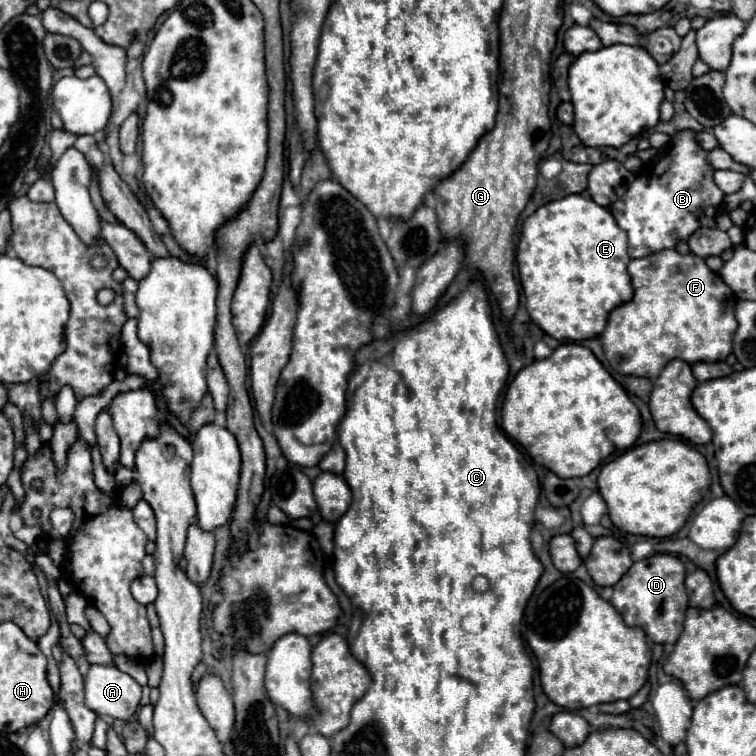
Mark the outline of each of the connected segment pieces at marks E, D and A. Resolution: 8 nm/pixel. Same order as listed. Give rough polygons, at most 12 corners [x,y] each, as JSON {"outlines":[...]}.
{"outlines":[[[580,194],[524,220],[530,318],[600,336],[632,300],[626,232]],[[672,554],[632,564],[612,606],[650,642],[674,644],[688,596]],[[92,664],[86,706],[132,720],[142,686],[116,666]]]}

